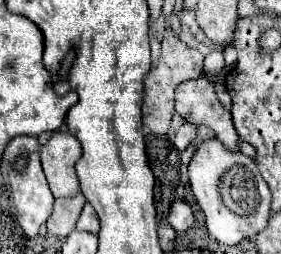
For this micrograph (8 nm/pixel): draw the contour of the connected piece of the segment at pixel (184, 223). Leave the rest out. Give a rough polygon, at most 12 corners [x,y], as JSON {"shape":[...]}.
{"shape":[[185,201],[171,205],[169,225],[175,231],[185,231],[195,217]]}

